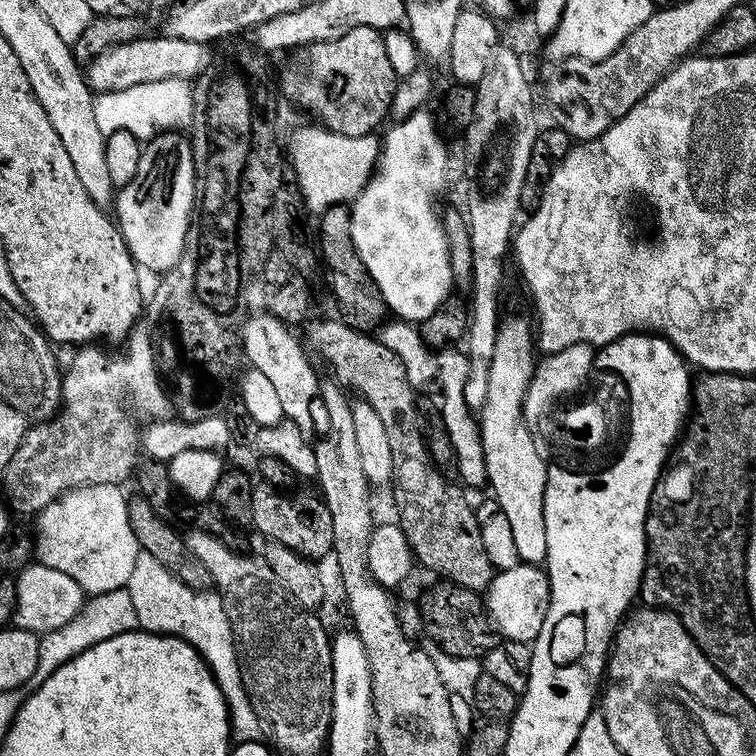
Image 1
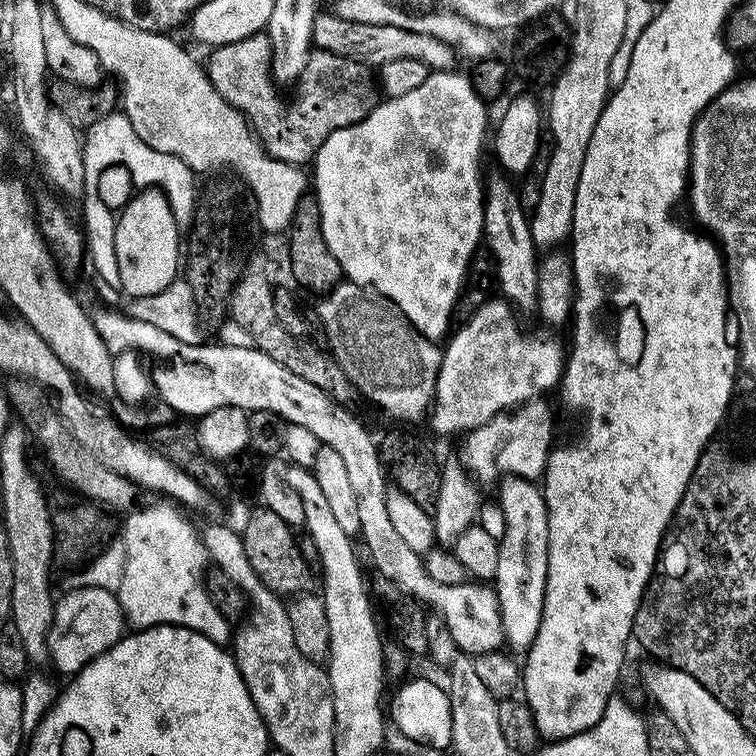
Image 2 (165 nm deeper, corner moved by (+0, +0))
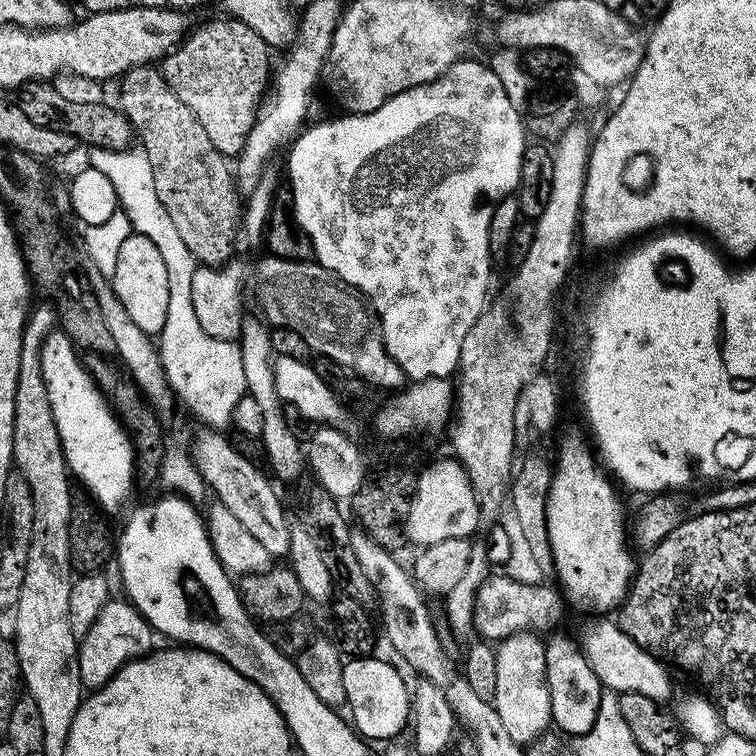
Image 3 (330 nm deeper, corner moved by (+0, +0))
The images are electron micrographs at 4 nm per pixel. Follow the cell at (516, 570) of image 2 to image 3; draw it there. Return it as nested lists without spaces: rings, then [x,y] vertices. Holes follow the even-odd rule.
[[[535,631],[515,632],[495,645],[498,662],[498,687],[494,690],[494,705],[510,737],[521,746],[549,731],[552,724],[552,707],[546,670],[546,644]]]

